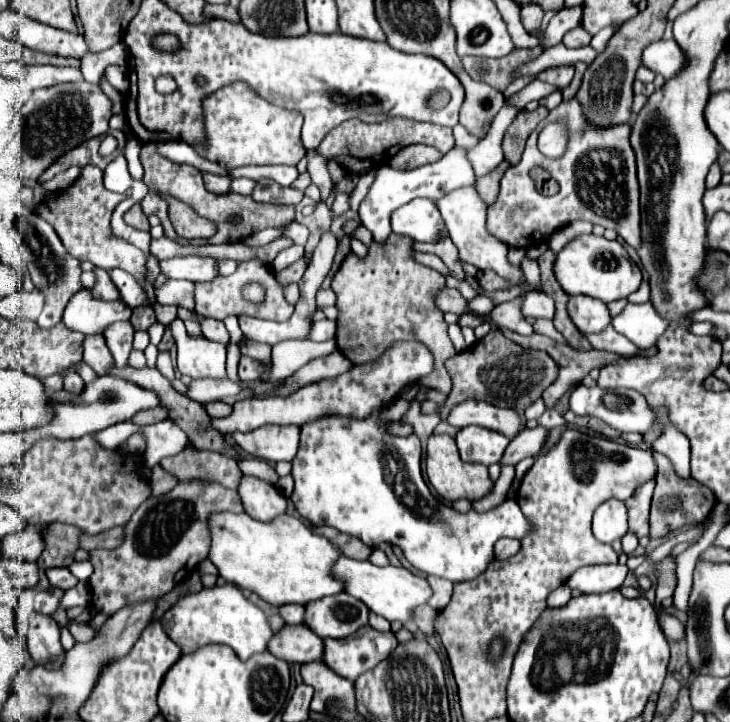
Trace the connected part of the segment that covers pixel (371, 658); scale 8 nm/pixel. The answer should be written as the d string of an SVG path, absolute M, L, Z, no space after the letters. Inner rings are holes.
M367 625L347 639L323 639L323 645L323 661L327 661L331 671L355 681L361 673L387 659L397 647L397 639L391 631L381 633Z

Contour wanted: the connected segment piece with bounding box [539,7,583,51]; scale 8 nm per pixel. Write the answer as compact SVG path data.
M565 7L559 13L555 13L555 17L549 21L547 29L539 37L539 45L543 47L543 51L547 47L553 47L555 43L559 43L569 29L579 27L581 25L581 15L583 15L581 7Z

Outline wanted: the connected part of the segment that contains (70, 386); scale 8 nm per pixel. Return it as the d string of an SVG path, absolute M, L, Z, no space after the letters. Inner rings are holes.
M67 369L67 371L59 373L59 375L63 377L63 381L65 381L65 389L67 389L67 391L71 391L71 393L79 393L79 391L83 391L83 379L81 379L73 369Z

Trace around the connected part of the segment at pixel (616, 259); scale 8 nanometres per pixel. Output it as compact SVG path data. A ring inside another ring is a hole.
M579 235L571 239L557 255L553 273L567 295L589 295L611 303L637 291L641 283L641 269L629 259L627 249L619 241L609 241L599 235Z

